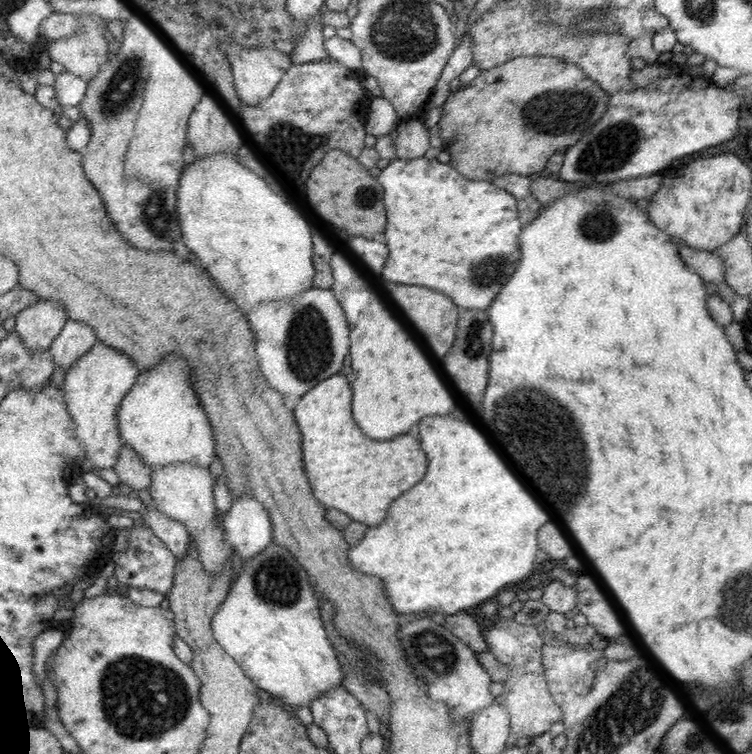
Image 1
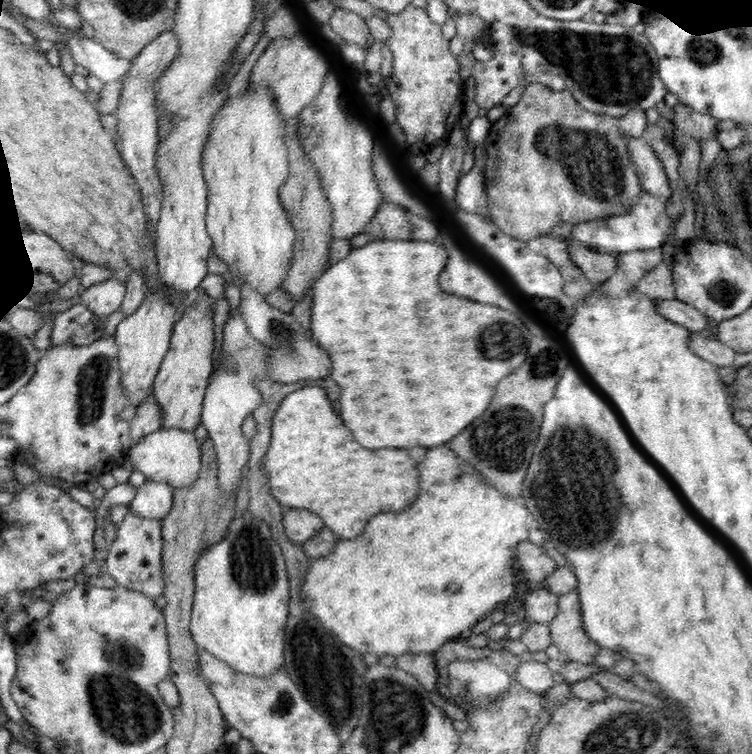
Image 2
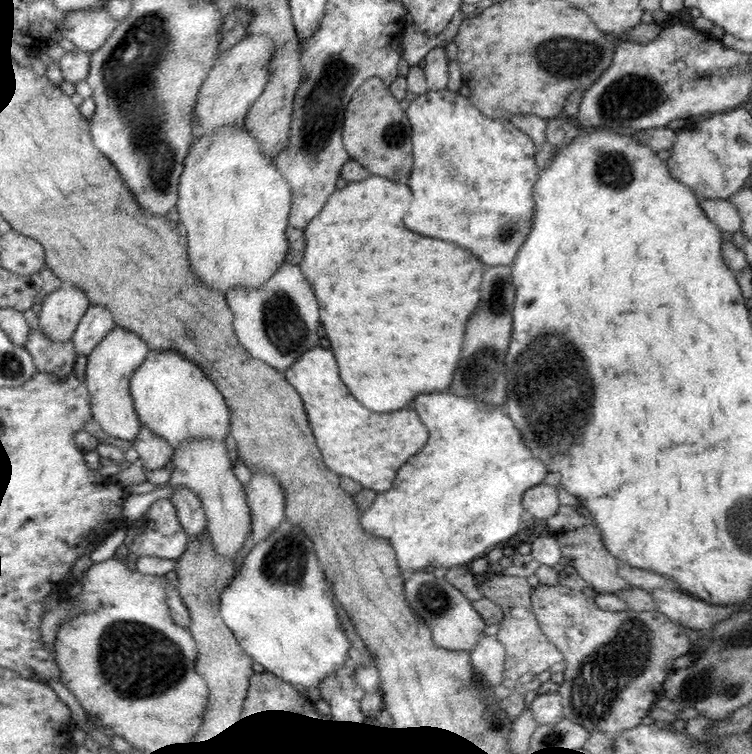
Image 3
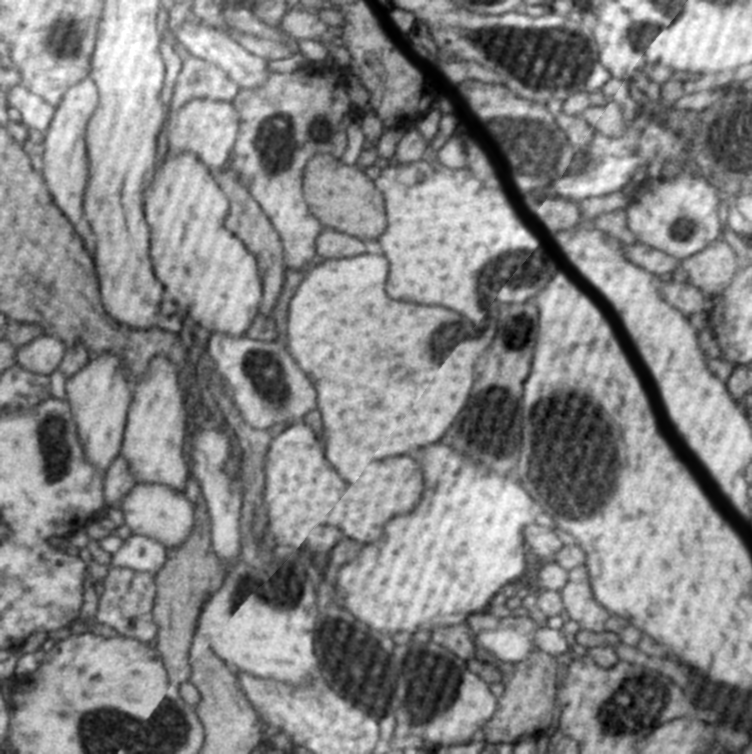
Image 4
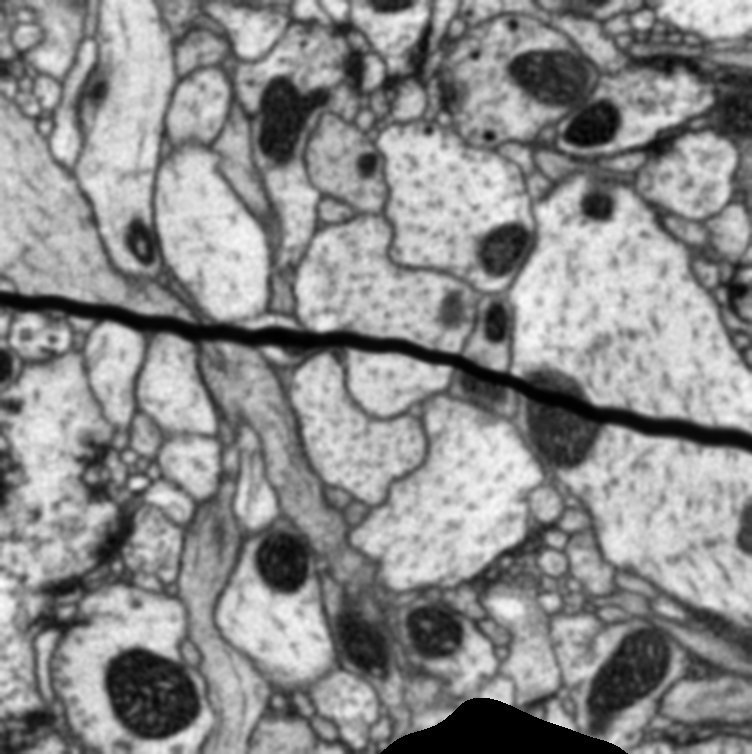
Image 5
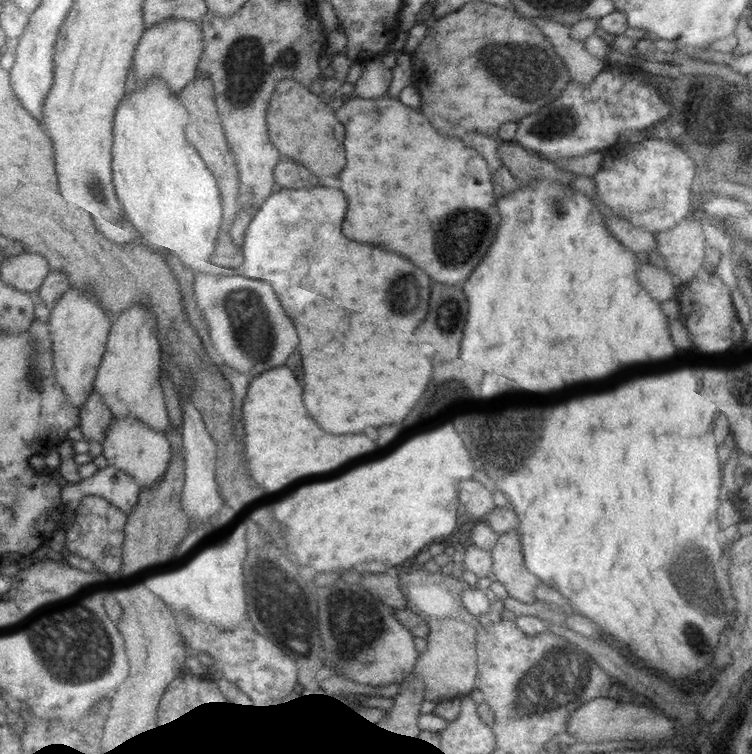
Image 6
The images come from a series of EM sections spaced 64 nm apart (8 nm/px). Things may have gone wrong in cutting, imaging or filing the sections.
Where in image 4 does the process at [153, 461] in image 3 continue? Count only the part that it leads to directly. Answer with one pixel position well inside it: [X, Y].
[117, 483]

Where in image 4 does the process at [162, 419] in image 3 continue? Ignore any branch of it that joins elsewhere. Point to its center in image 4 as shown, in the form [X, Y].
[152, 443]

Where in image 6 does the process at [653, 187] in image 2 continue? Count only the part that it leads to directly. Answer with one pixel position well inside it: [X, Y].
[583, 68]

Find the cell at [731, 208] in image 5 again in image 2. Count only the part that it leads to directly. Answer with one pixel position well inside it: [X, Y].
[746, 334]

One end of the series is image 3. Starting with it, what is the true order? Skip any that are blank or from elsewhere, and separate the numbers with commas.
3, 1, 5, 6, 4, 2

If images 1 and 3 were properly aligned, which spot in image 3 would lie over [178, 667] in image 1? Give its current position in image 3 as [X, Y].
[177, 635]

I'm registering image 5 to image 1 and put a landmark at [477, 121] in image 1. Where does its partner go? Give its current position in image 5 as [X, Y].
[470, 77]

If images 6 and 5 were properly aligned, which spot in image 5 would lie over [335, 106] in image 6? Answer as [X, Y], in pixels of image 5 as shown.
[373, 136]

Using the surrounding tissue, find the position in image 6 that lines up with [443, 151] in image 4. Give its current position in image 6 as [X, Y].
[403, 92]

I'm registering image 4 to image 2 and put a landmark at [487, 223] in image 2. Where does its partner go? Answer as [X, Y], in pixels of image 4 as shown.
[472, 178]

